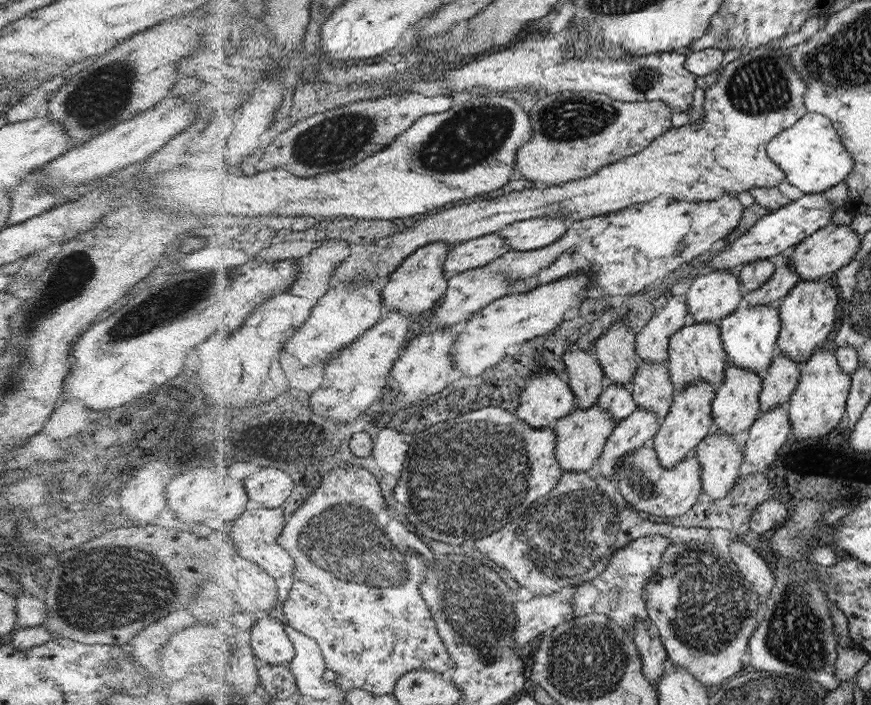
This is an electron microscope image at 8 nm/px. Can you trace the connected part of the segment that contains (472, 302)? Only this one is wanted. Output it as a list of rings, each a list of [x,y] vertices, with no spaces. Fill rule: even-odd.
[[[598,215],[587,219],[577,220],[572,223],[563,236],[548,247],[532,251],[509,251],[507,254],[495,258],[484,266],[464,271],[451,278],[445,301],[436,309],[432,315],[431,328],[448,328],[456,324],[466,322],[475,312],[482,310],[491,302],[502,298],[511,292],[511,276],[513,278],[528,278],[534,276],[539,270],[546,268],[549,264],[580,244],[581,241],[595,238],[608,226],[609,220],[606,215]]]

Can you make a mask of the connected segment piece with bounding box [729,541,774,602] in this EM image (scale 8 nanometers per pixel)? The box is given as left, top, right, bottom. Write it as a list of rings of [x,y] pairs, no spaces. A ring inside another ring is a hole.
[[[732,541],[729,556],[738,565],[740,572],[754,585],[760,602],[766,602],[774,588],[774,578],[762,555],[744,541]]]

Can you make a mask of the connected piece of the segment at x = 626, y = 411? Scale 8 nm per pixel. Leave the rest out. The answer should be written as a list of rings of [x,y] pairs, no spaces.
[[[611,383],[602,391],[597,403],[600,408],[612,413],[616,424],[623,422],[638,408],[631,389],[616,383]]]

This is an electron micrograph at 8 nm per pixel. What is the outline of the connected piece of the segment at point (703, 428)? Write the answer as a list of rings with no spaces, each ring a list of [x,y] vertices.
[[[698,382],[677,391],[671,412],[660,422],[659,430],[653,439],[658,459],[666,468],[683,462],[713,430],[711,402],[715,396],[712,387],[708,382]]]

